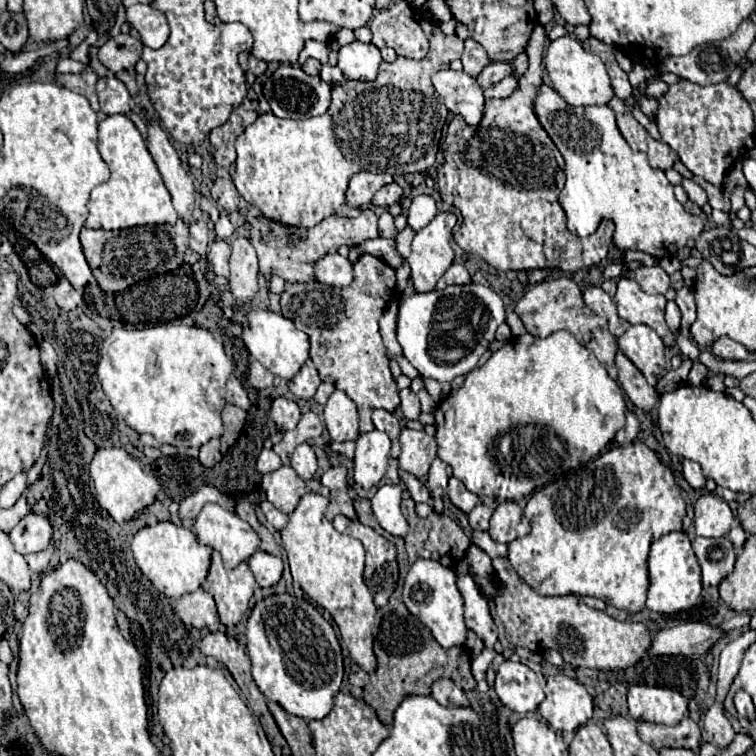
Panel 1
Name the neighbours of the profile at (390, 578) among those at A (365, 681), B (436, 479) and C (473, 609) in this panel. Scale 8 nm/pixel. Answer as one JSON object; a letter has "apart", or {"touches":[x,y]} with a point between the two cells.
{"A":{"touches":[386,604]},"B":"apart","C":"apart"}

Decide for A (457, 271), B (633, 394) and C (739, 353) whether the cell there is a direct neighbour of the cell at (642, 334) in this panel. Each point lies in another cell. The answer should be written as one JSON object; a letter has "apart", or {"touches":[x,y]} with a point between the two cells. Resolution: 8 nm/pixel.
{"A":"apart","B":{"touches":[637,368]},"C":"apart"}

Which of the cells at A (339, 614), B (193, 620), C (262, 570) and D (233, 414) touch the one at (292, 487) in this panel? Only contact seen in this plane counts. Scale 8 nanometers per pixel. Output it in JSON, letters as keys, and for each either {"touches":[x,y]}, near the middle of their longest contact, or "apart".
{"A":{"touches":[304,494]},"B":"apart","C":"apart","D":"apart"}

